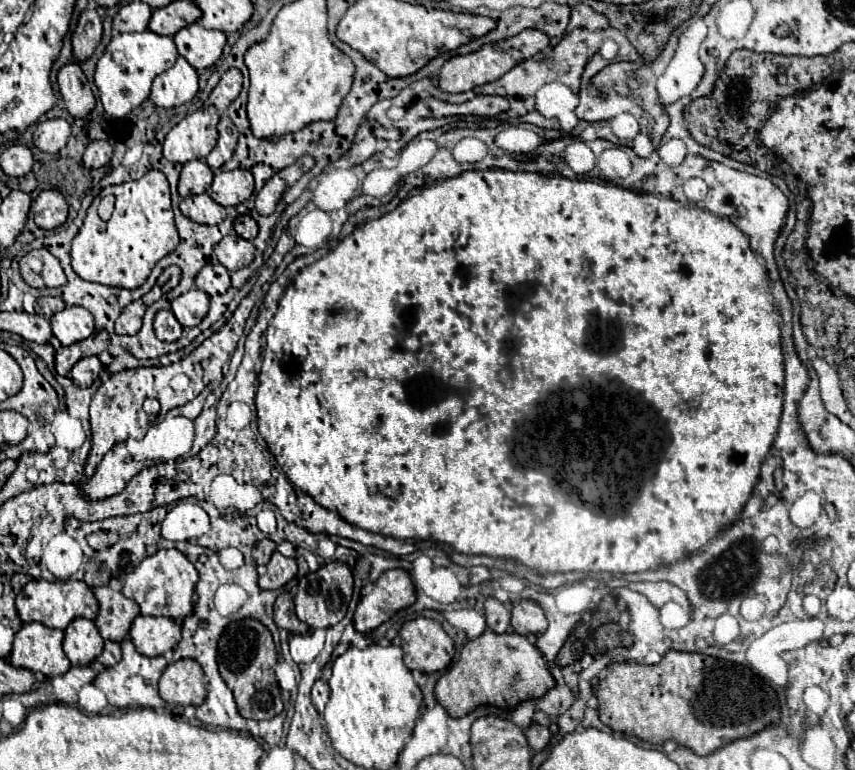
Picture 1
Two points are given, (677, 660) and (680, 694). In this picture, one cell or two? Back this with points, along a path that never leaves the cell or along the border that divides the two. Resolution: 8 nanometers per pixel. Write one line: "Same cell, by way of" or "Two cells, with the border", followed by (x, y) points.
Same cell, by way of (682, 685)

